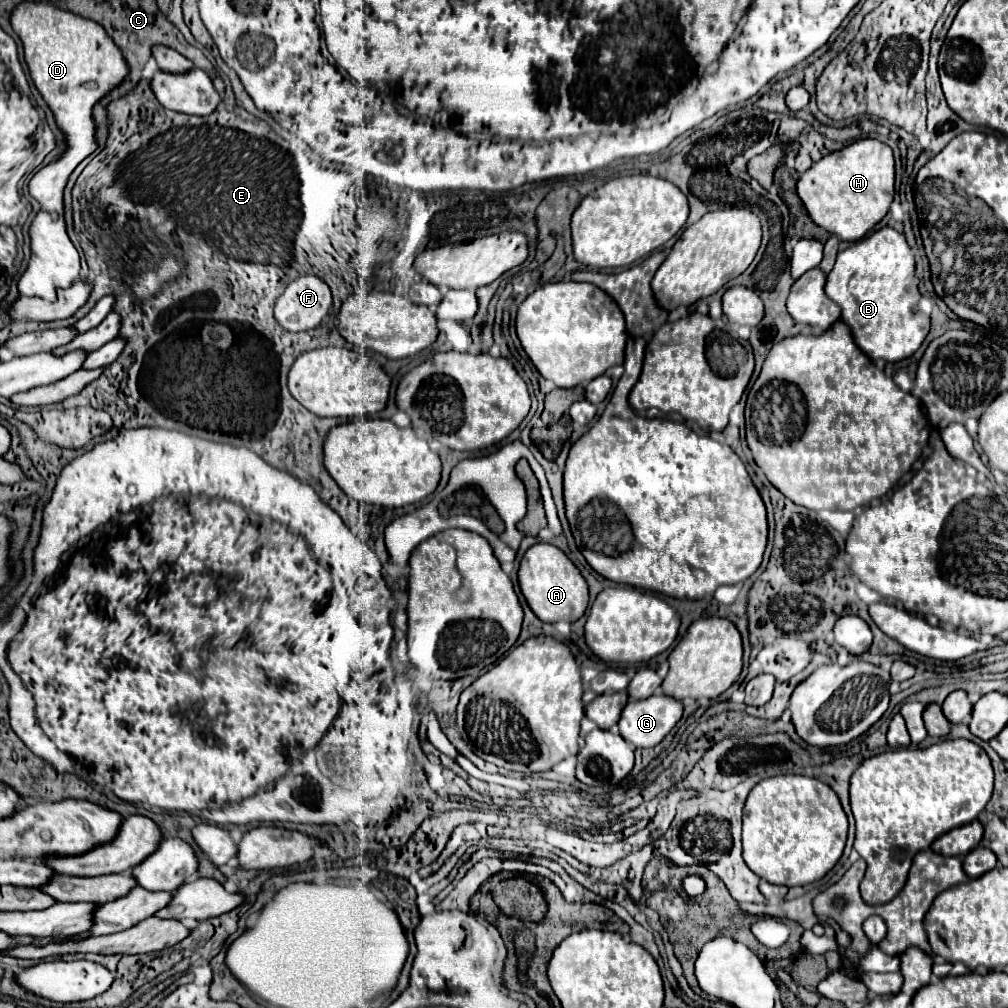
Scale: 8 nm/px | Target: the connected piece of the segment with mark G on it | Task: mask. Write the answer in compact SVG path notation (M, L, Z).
M656 692L646 700L630 700L618 722L620 734L636 748L652 748L678 724L682 712L684 706L664 692Z

